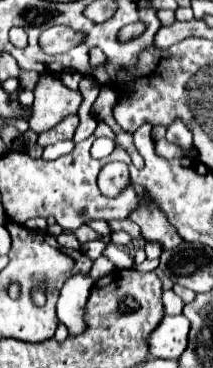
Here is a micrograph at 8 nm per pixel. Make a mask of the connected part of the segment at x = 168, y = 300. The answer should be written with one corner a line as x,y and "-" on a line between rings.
169,289
169,291
163,291
163,305
165,305
165,311
169,315
177,315
177,313
183,311
185,303
183,303
183,299
179,295
175,295
173,289

